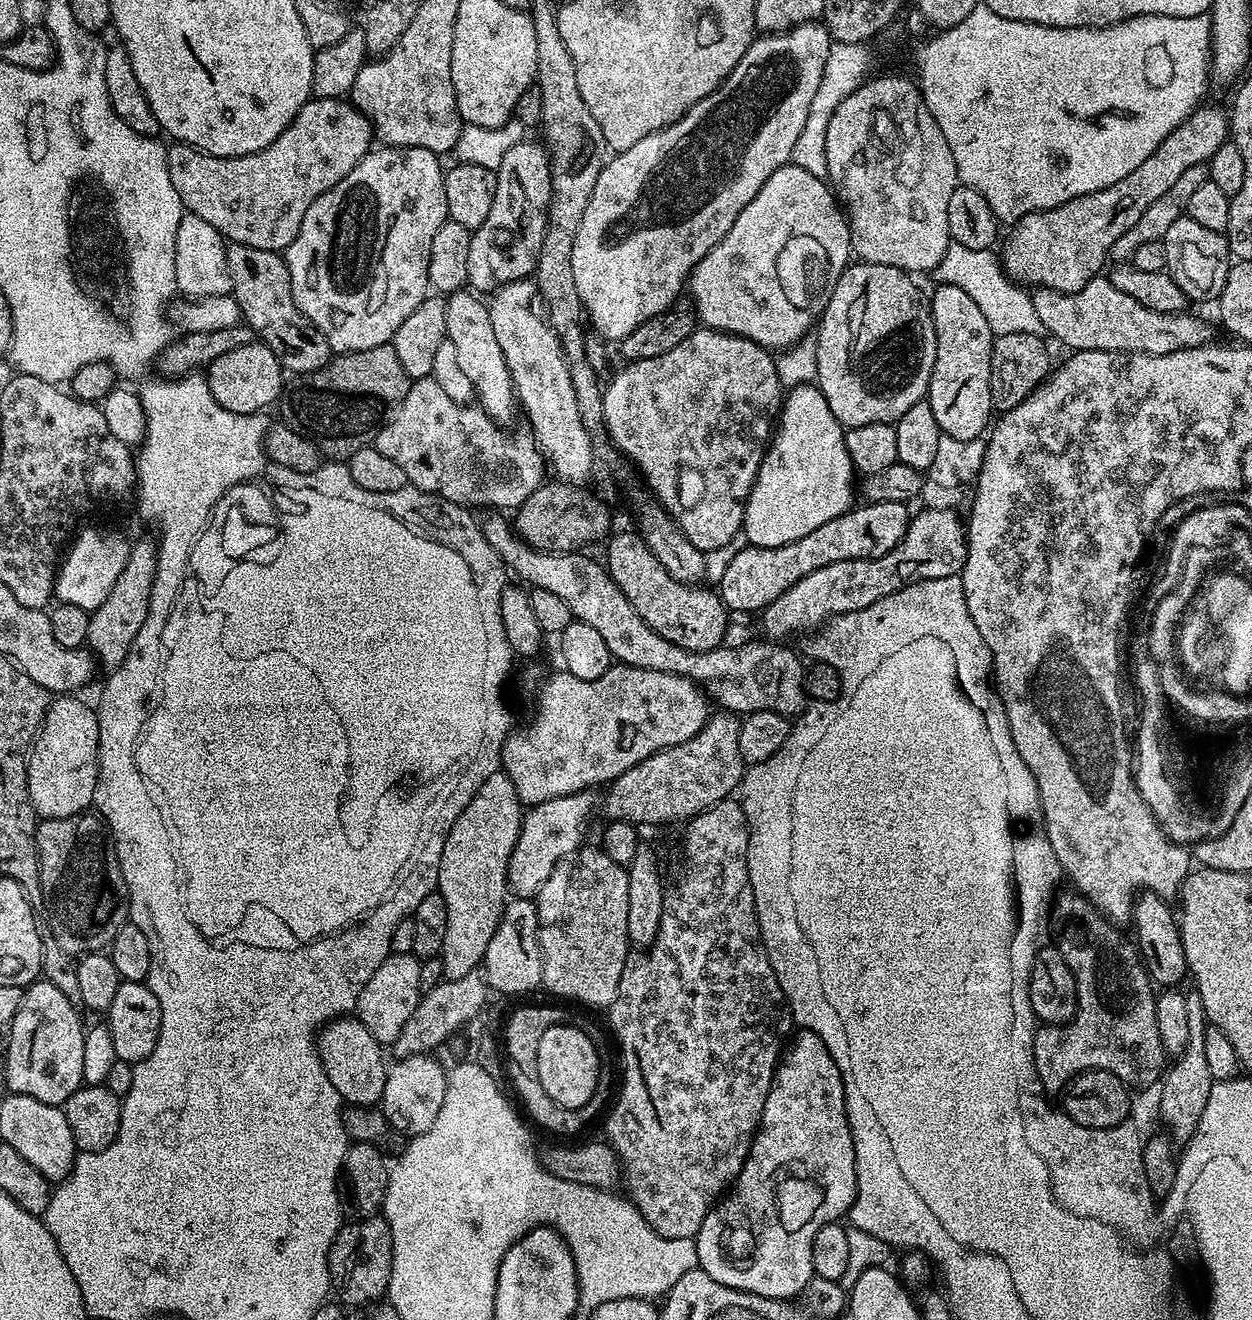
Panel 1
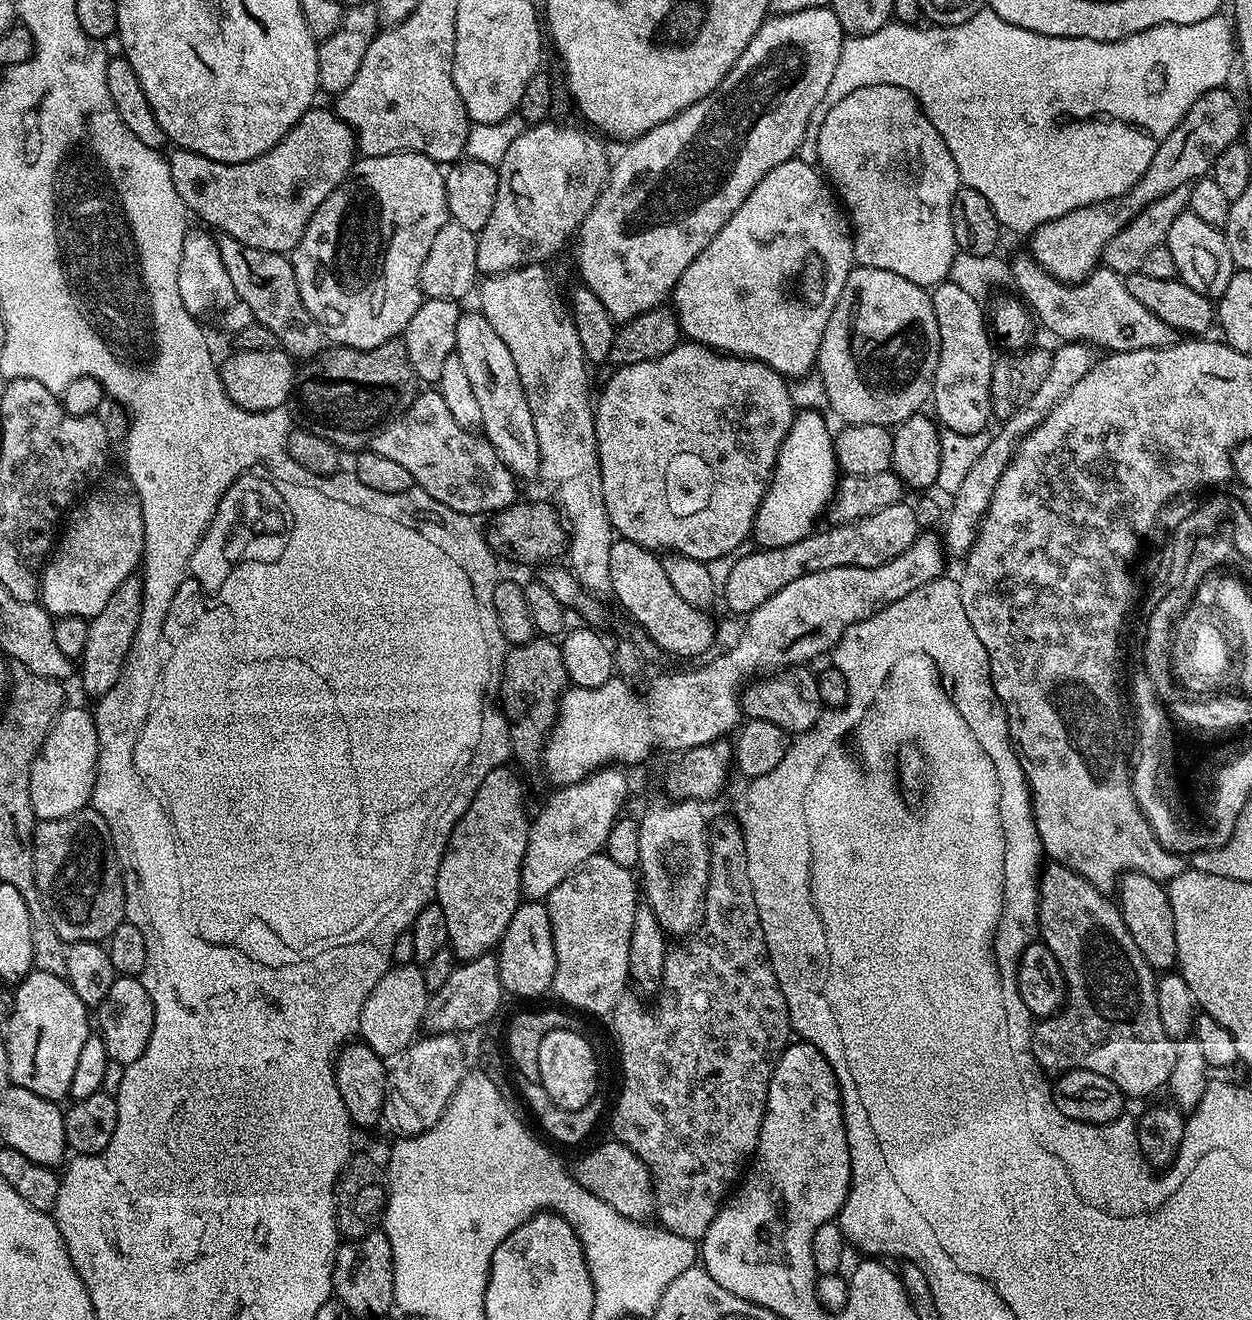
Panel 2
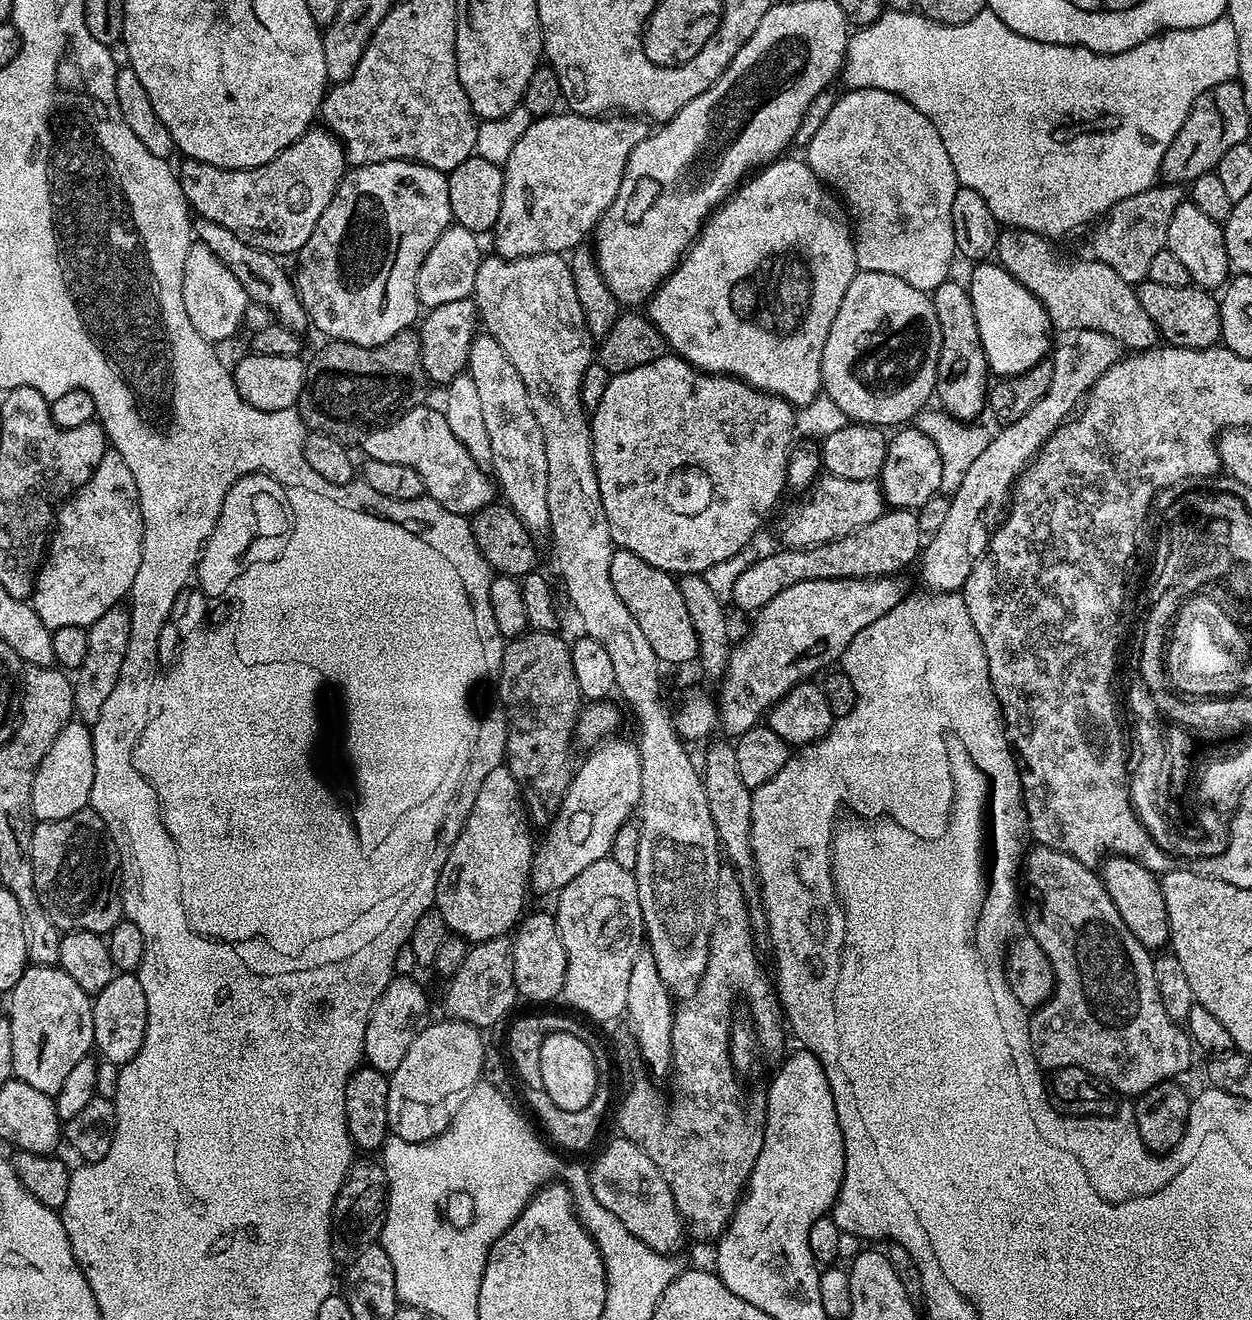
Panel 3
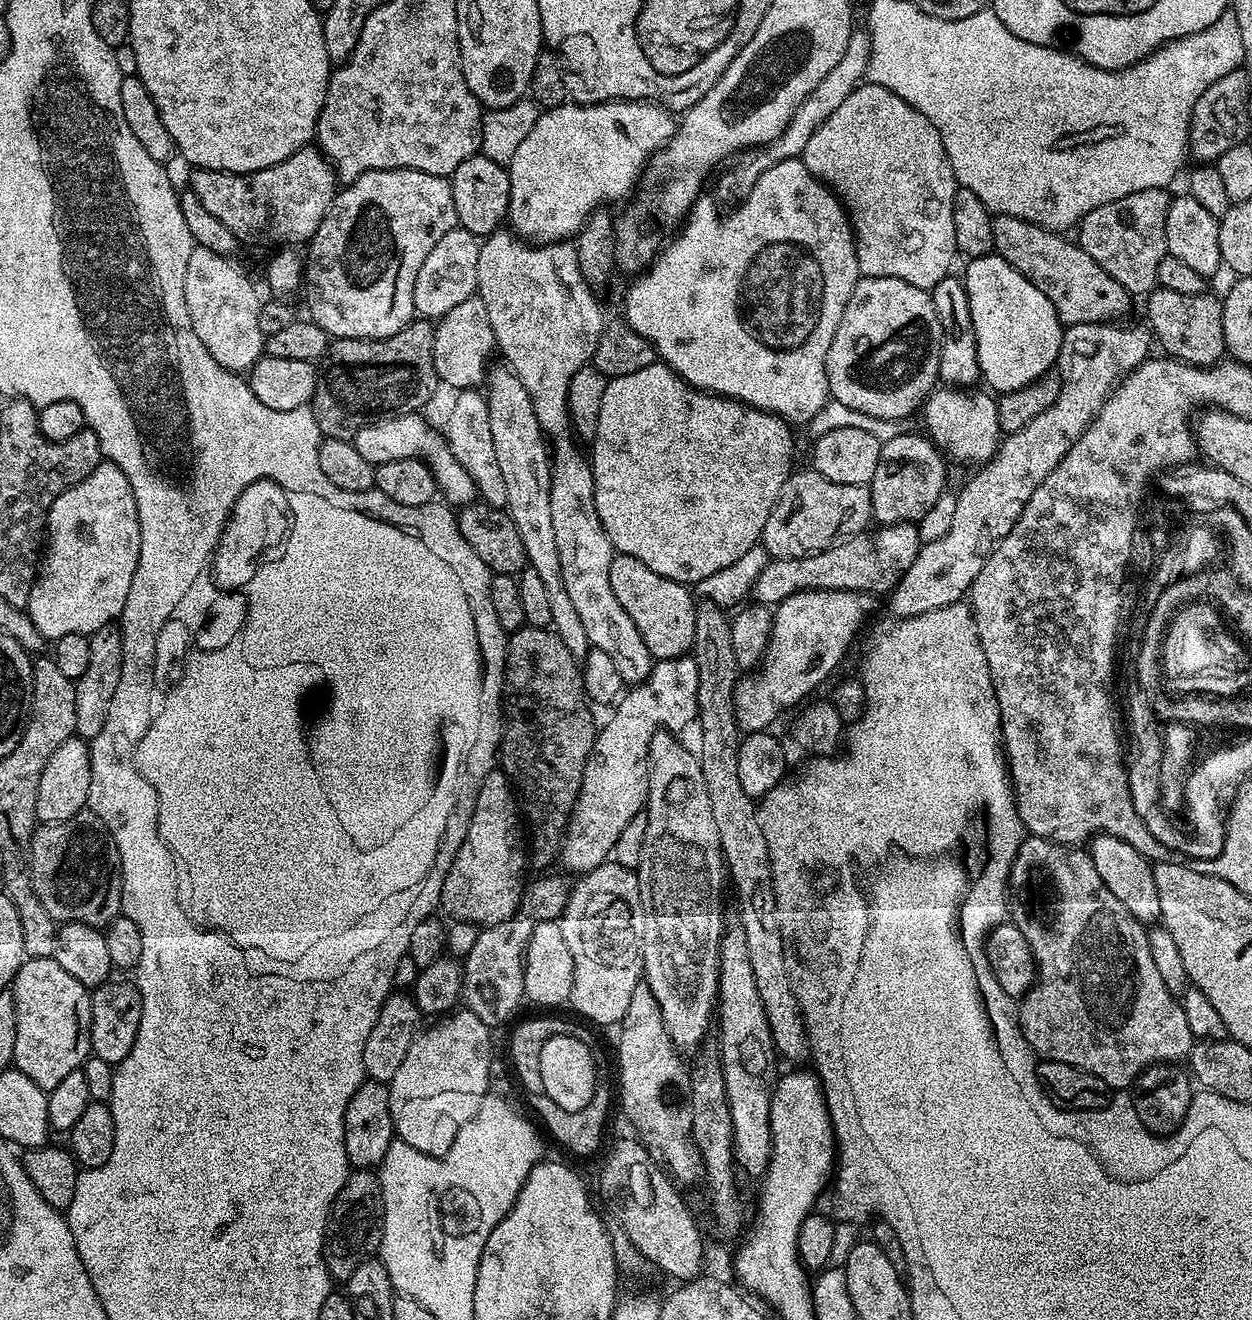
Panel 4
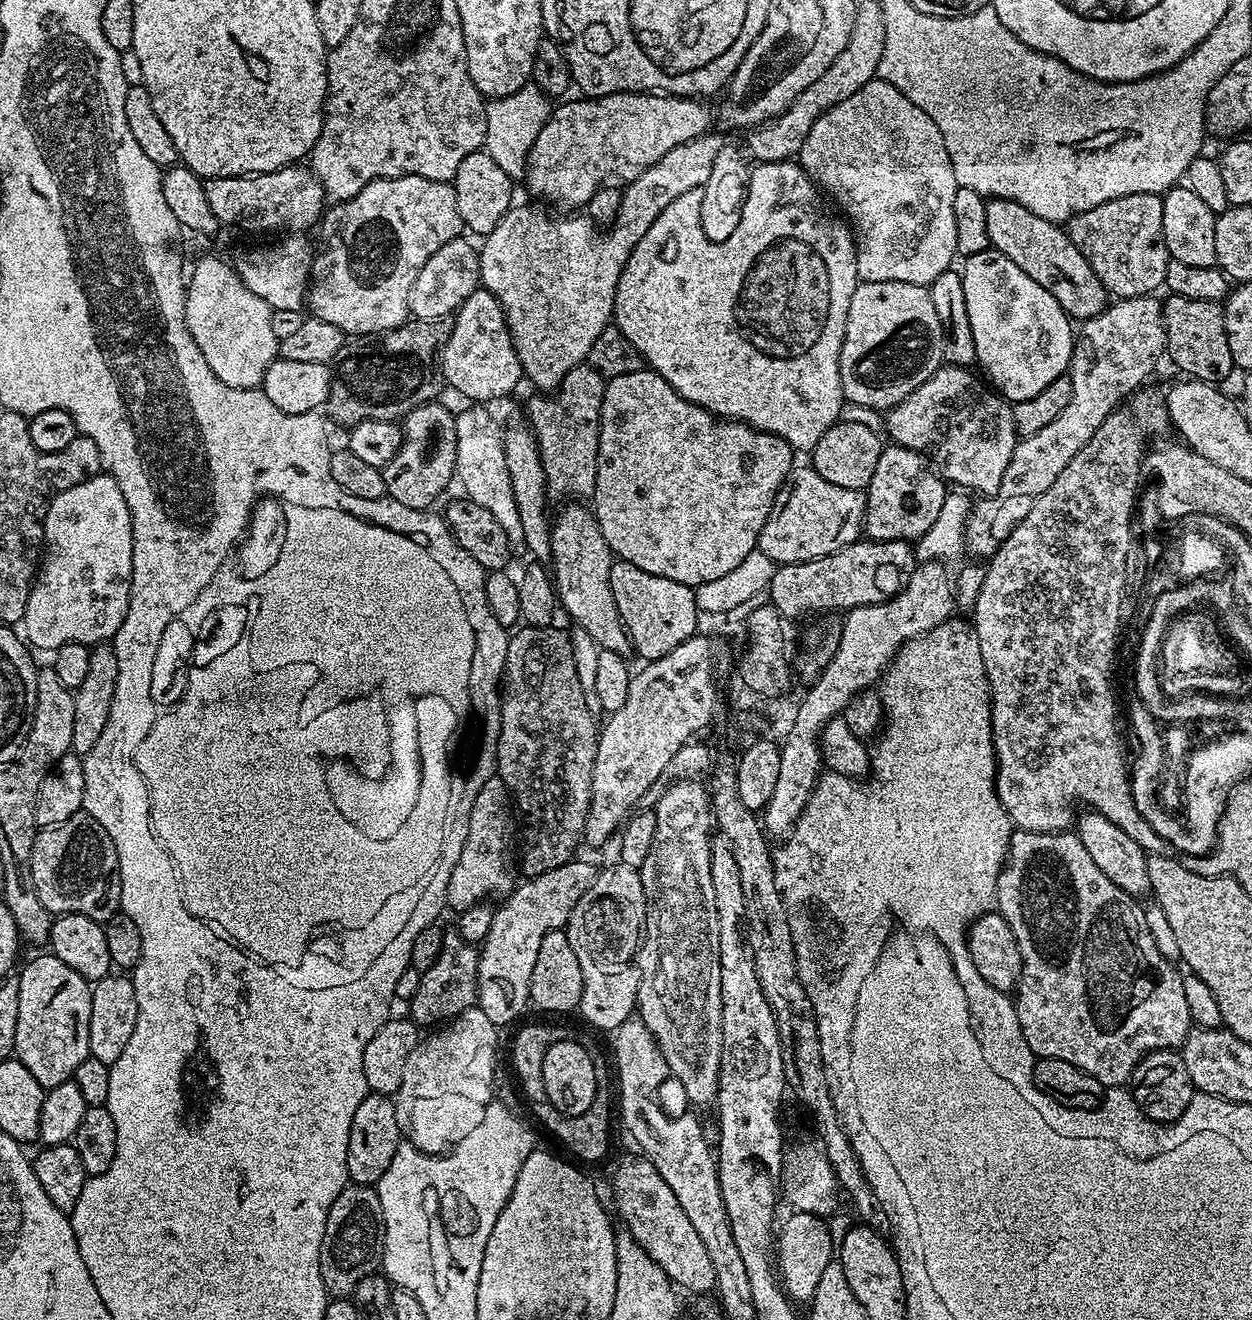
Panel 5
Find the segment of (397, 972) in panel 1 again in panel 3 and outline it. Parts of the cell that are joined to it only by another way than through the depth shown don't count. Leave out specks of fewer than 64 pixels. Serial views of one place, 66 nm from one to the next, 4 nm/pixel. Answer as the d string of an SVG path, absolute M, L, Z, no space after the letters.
M393 975L366 1022L363 1059L367 1067L385 1074L397 1070L410 1044L429 1023L428 996L424 993L423 986L412 976Z

